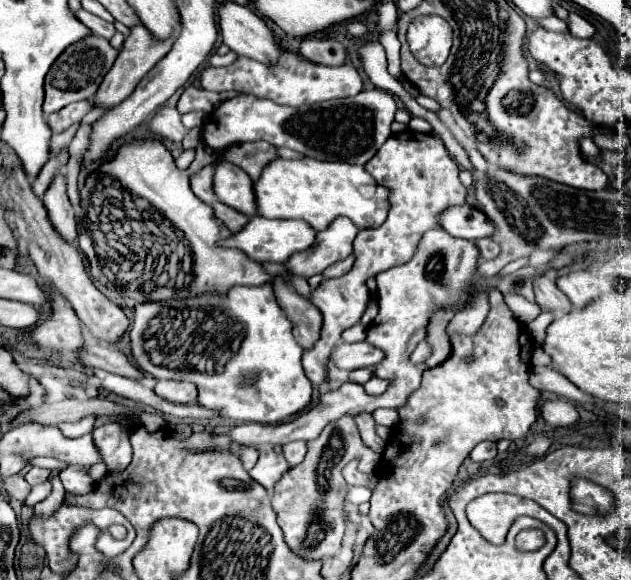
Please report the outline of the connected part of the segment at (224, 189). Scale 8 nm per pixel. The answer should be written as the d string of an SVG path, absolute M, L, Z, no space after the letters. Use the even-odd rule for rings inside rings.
M224 160L216 162L216 174L214 174L214 192L220 202L236 208L238 212L246 216L256 216L256 194L254 194L254 182L248 178L244 170L238 166L232 166Z

